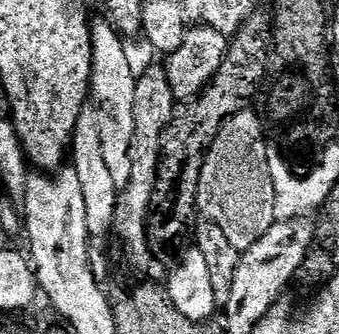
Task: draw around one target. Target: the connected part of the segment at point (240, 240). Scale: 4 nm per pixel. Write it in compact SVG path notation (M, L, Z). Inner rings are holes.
M247 109L228 117L218 130L218 136L212 141L206 157L202 161L202 172L198 182L198 202L196 211L203 220L214 222L224 231L228 237L229 244L241 253L268 232L276 220L273 215L273 185L272 174L269 172L268 147L266 147L266 135L263 120L254 112L254 109Z

